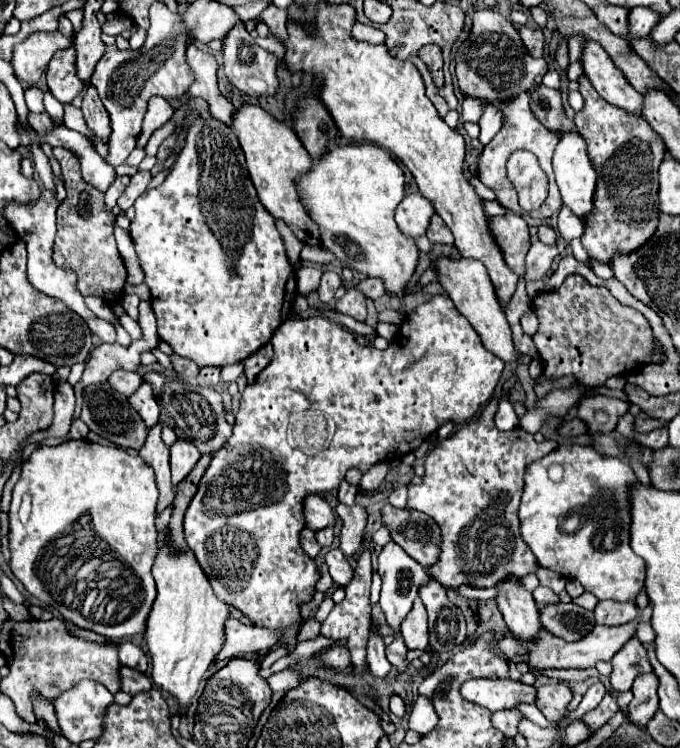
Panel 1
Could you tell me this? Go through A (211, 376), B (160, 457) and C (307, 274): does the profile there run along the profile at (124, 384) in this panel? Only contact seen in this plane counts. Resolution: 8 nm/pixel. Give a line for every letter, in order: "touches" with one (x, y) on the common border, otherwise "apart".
A: apart
B: apart
C: apart

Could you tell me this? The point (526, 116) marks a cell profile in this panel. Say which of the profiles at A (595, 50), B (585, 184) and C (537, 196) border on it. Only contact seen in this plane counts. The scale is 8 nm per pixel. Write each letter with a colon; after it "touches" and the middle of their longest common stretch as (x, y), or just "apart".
A: apart
B: touches (553, 171)
C: touches (516, 189)

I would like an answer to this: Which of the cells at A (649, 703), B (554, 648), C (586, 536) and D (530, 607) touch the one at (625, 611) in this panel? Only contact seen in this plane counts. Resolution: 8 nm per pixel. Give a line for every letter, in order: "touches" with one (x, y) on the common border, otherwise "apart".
A: apart
B: touches (619, 624)
C: touches (616, 600)
D: apart

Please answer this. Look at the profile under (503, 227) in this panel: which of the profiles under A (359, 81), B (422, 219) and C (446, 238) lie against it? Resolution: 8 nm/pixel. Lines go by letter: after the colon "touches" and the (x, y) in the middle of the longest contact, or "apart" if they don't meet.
A: touches (502, 251)
B: apart
C: apart

